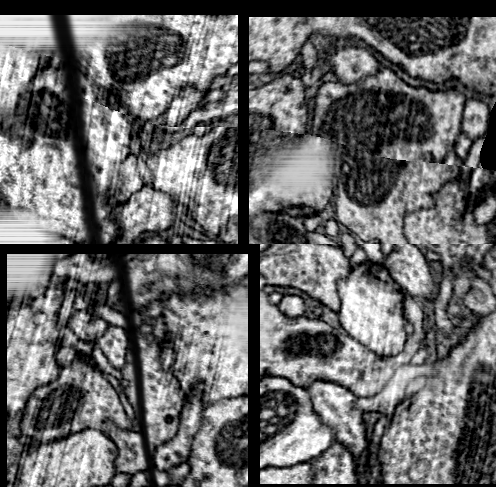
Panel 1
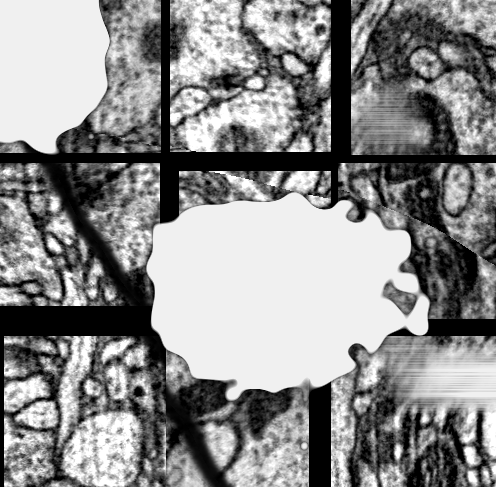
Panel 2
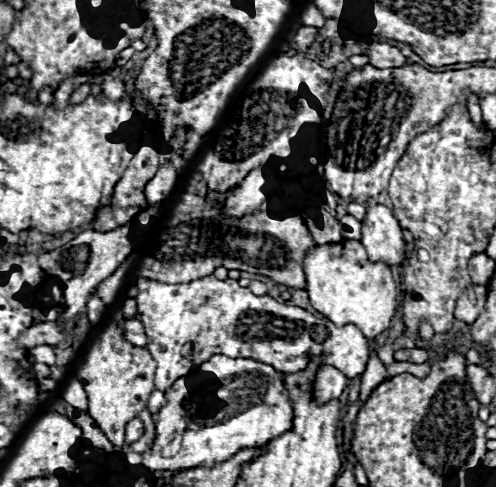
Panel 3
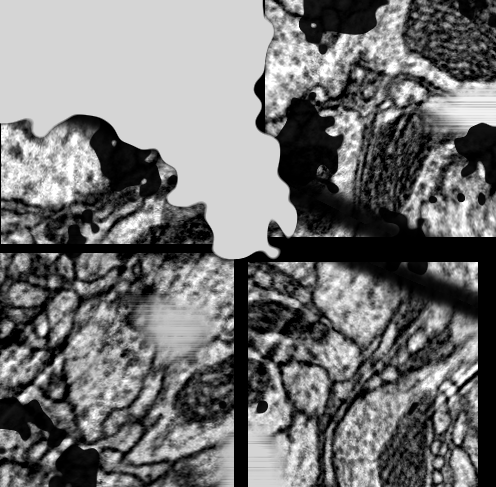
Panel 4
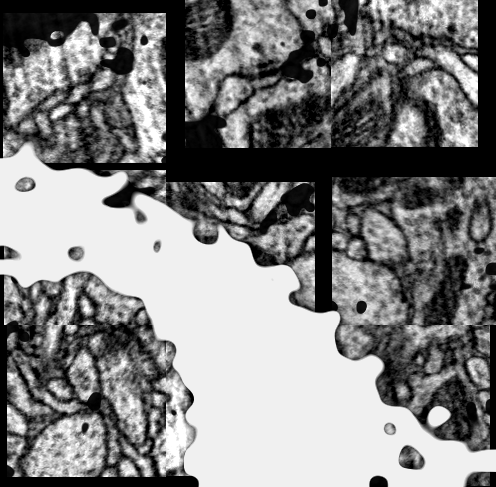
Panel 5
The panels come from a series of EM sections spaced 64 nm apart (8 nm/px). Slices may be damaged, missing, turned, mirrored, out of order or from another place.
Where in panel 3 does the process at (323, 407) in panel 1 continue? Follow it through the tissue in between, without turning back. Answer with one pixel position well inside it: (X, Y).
(328, 384)

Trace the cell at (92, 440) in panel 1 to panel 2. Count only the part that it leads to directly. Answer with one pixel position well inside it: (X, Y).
(103, 456)

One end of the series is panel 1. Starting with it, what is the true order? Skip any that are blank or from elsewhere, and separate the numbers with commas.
1, 4, 3, 5, 2

